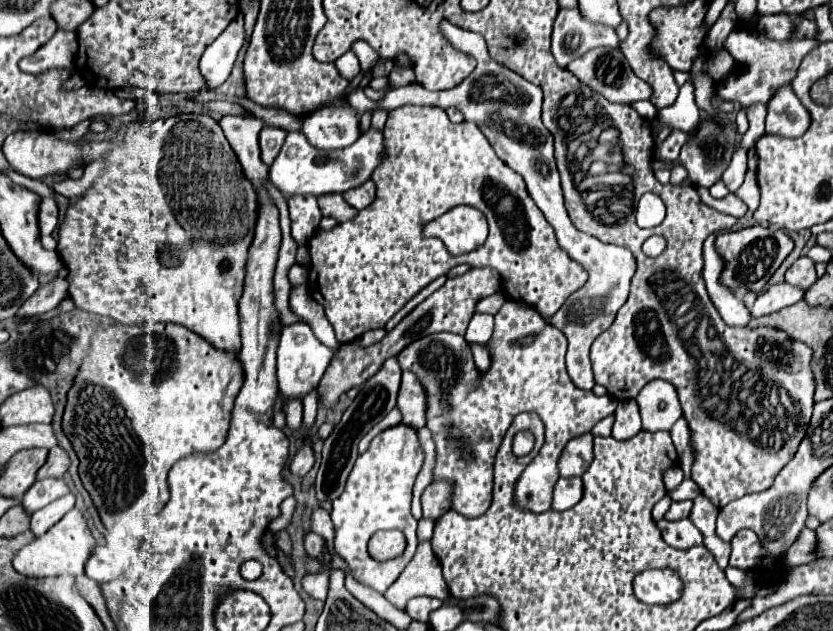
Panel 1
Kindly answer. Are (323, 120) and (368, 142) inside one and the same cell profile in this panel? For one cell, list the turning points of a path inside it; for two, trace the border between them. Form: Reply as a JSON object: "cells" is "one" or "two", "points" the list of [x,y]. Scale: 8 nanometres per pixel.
{"cells":"two","points":[[301,130],[301,133],[305,135],[307,141],[313,147],[325,151],[343,150],[345,147],[350,147],[362,134]]}

